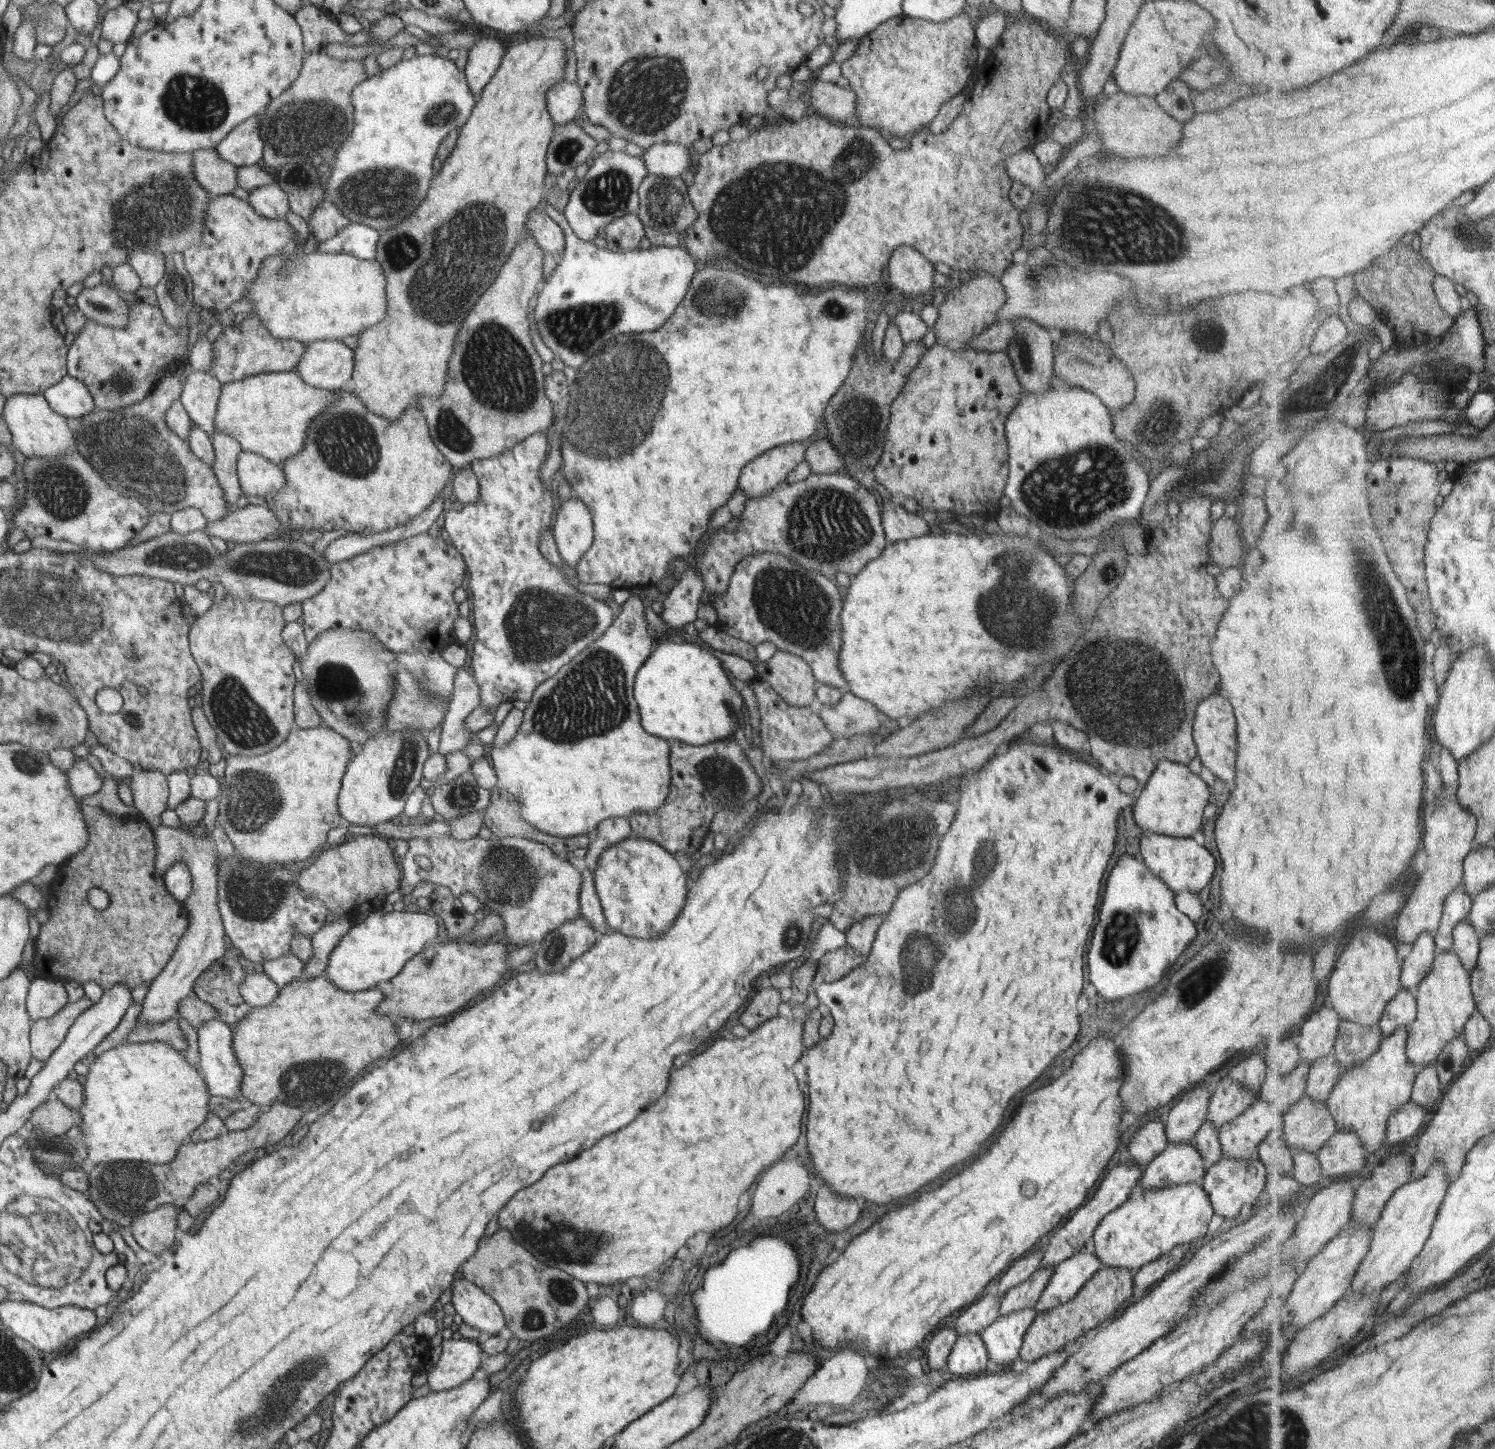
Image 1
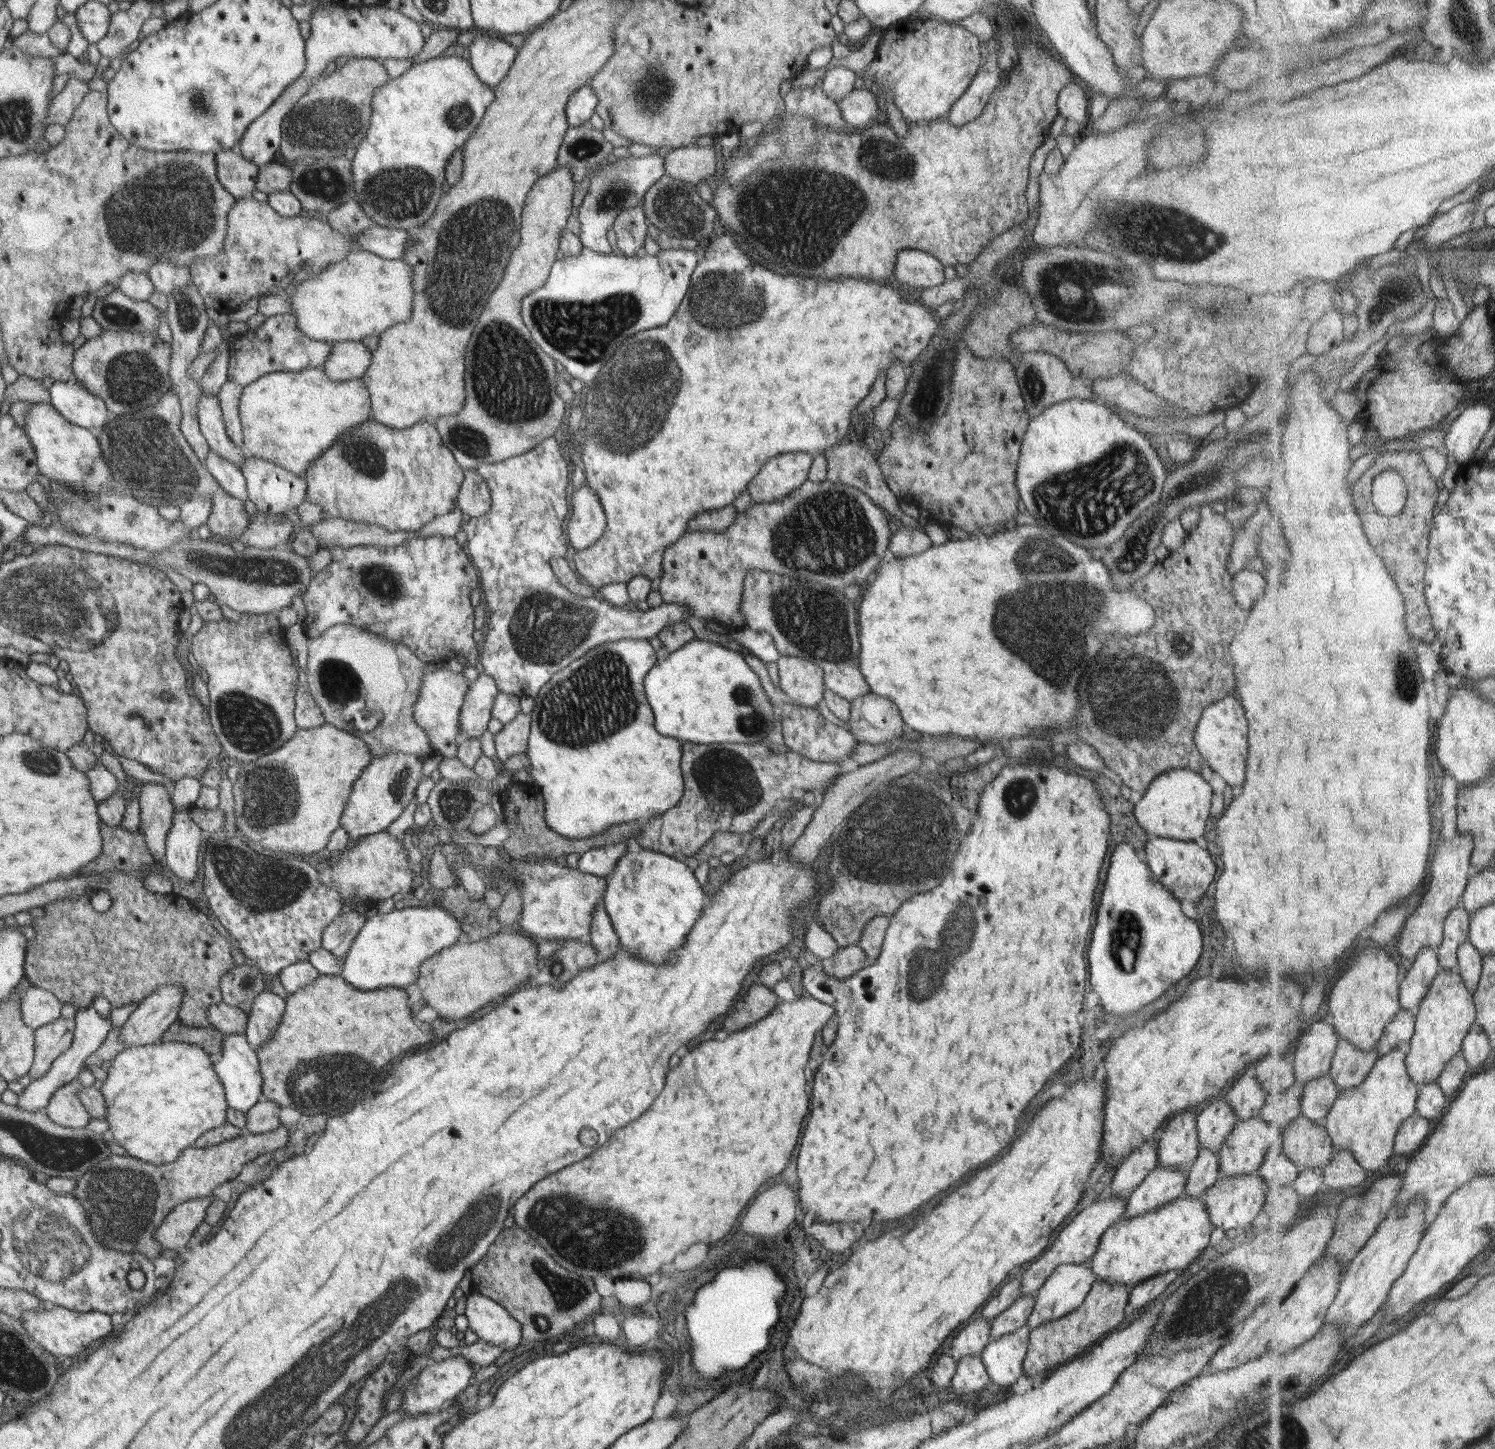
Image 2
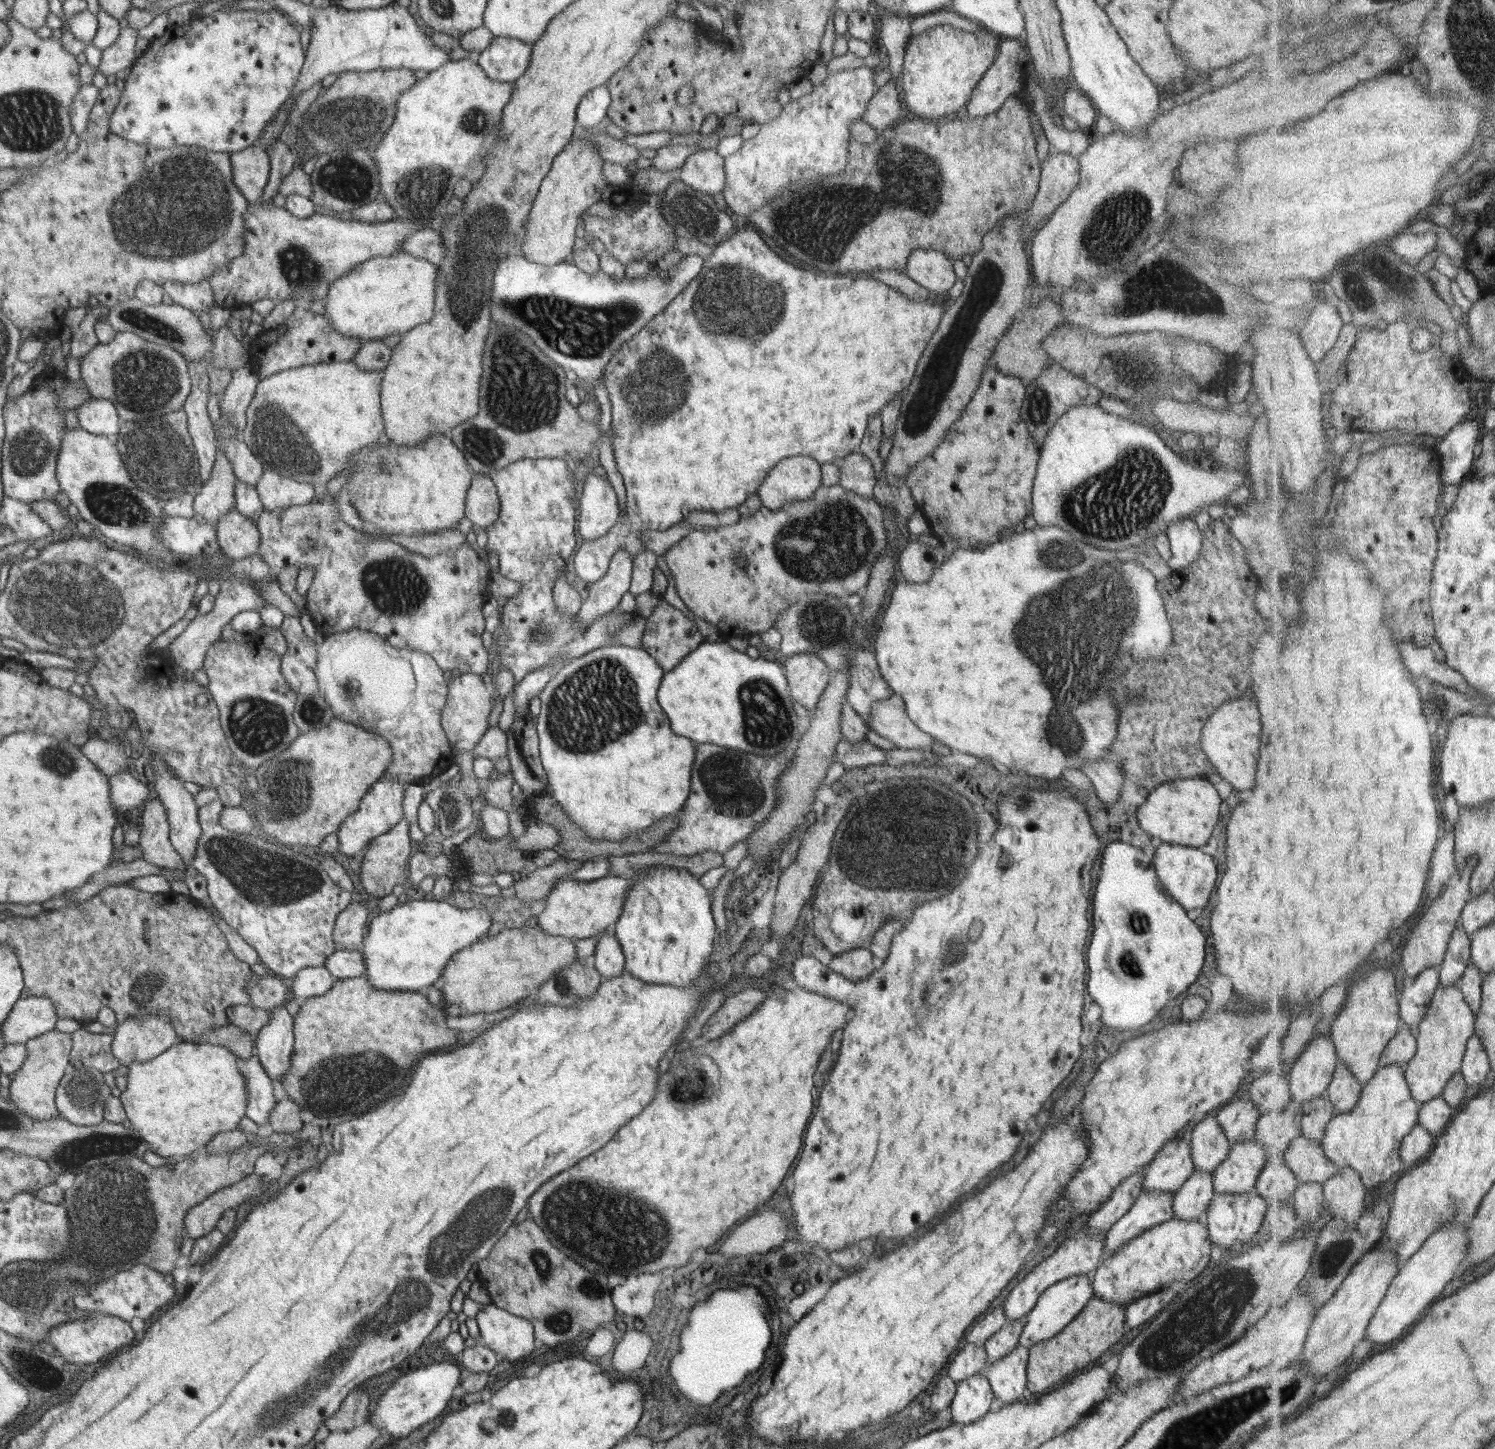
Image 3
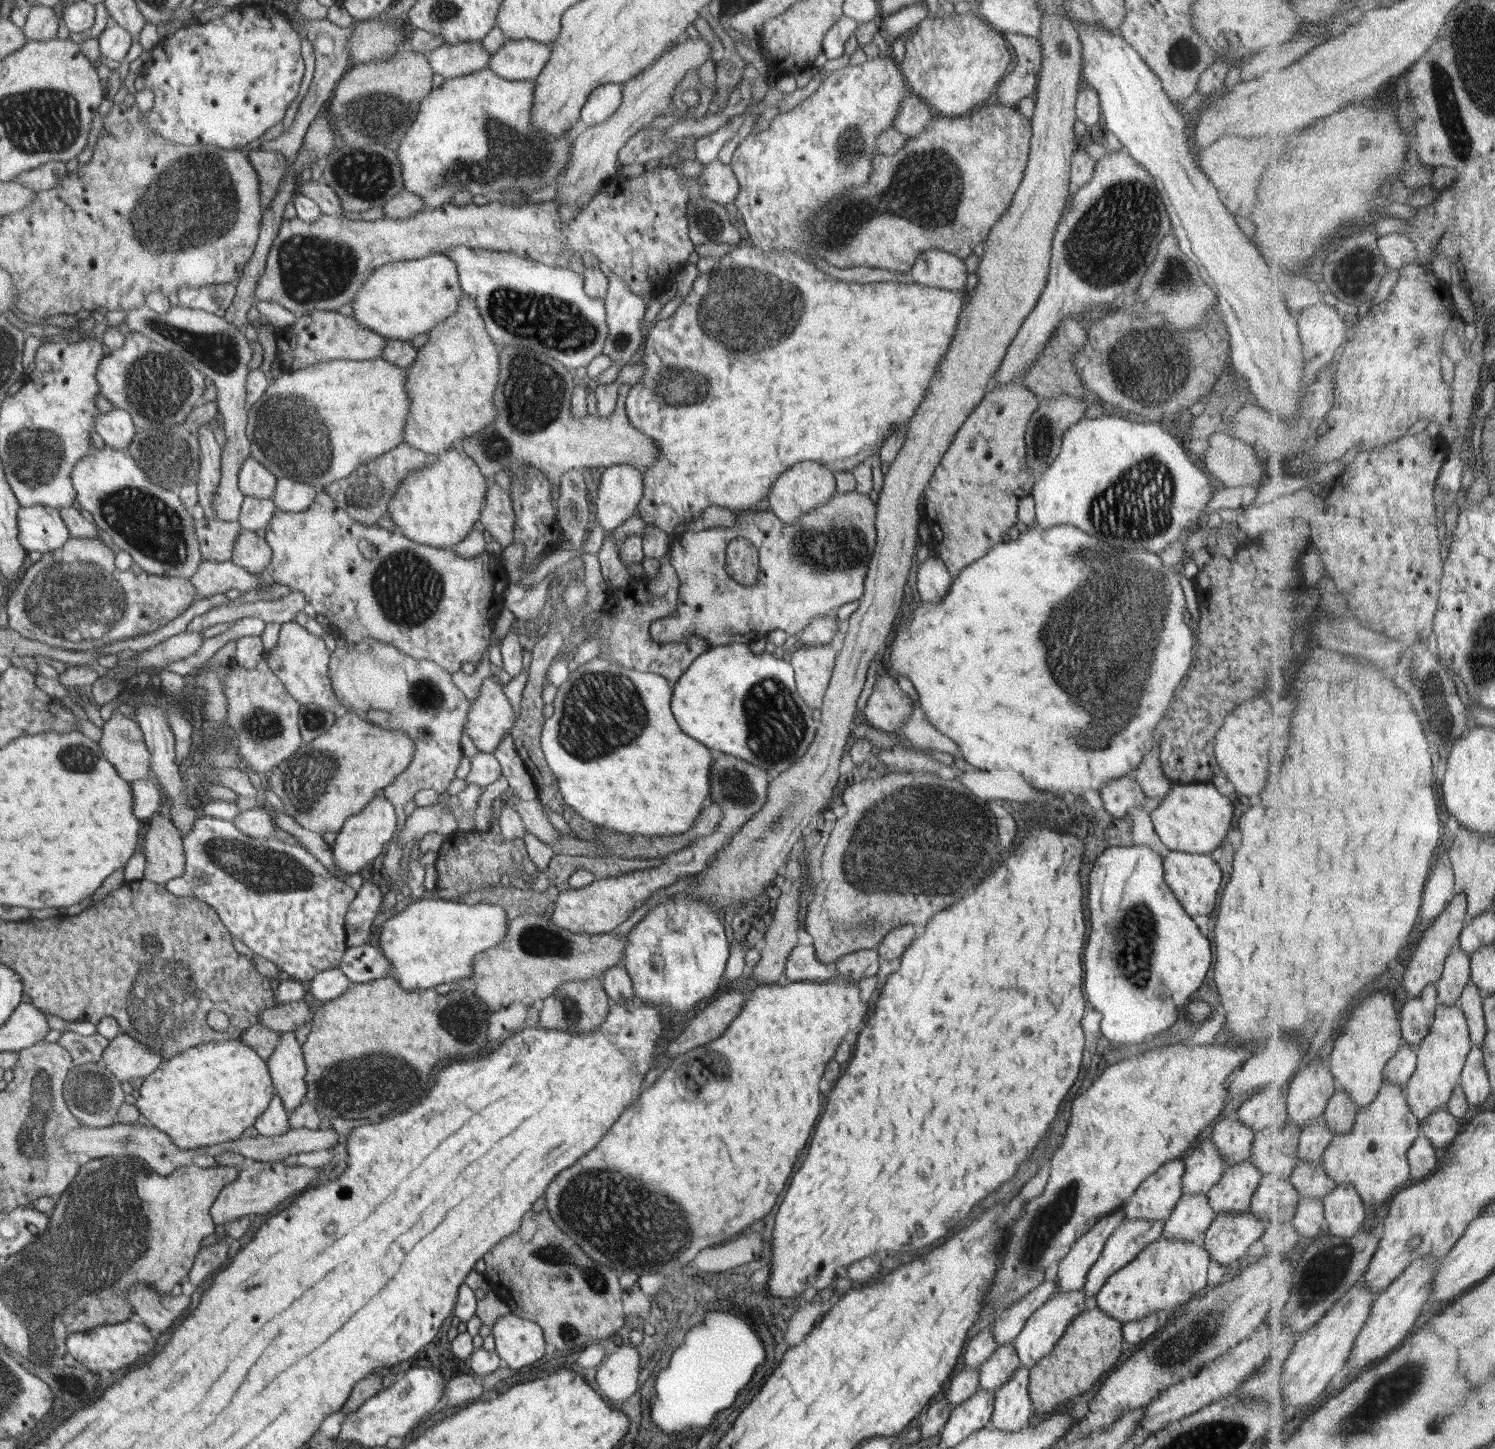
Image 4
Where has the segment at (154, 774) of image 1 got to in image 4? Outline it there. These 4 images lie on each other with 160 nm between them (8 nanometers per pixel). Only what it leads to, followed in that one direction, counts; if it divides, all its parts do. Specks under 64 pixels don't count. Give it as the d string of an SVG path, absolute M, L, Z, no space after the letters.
M164 812L149 820L148 834L144 837L146 868L143 878L156 884L182 876L186 870L186 851L183 837L174 822Z

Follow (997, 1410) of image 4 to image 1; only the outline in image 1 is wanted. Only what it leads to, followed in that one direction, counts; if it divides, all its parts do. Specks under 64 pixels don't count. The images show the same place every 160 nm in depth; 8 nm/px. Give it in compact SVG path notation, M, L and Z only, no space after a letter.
M1035 1306L1002 1314L980 1333L992 1365L1010 1366L1018 1358L1025 1332L1037 1314Z

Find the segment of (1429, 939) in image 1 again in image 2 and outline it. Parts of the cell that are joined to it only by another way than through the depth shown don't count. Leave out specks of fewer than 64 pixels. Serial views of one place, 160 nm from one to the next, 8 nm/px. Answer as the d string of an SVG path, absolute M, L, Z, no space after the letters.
M1427 946L1412 964L1403 980L1401 999L1405 1008L1418 1011L1418 1008L1430 994L1434 981L1446 968L1437 953L1437 948Z

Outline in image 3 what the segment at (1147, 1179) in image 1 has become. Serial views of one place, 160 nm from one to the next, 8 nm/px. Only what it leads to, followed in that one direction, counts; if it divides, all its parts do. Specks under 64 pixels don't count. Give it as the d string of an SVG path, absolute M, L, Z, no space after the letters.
M1156 1191L1142 1192L1136 1199L1134 1206L1132 1206L1116 1224L1113 1224L1112 1228L1105 1234L1103 1257L1110 1259L1110 1257L1114 1255L1114 1252L1120 1250L1139 1234L1146 1232L1146 1230L1157 1224L1162 1224L1173 1218L1173 1196L1174 1193L1156 1193Z

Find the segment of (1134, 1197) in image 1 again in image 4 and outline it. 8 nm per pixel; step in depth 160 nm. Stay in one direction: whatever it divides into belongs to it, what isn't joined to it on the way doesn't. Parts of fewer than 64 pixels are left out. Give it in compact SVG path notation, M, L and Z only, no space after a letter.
M1161 1236L1140 1252L1132 1263L1112 1274L1095 1296L1093 1304L1123 1325L1142 1320L1159 1310L1173 1314L1176 1306L1185 1304L1196 1293L1207 1289L1209 1264L1210 1255L1203 1246Z

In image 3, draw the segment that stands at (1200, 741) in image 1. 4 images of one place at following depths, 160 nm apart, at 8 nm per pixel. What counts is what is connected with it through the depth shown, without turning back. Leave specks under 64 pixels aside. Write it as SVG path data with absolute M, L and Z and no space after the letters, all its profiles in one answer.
M1232 700L1220 706L1201 730L1201 747L1215 772L1232 785L1234 789L1251 790L1256 784L1256 764L1258 764L1262 737L1262 722L1258 704L1254 700Z

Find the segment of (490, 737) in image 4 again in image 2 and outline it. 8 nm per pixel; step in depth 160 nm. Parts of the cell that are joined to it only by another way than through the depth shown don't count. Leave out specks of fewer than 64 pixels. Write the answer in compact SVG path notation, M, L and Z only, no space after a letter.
M441 665L435 672L424 672L421 694L414 706L414 720L427 730L432 746L446 758L457 756L461 736L460 709L464 705L464 696L468 692L468 680L463 674L456 674Z

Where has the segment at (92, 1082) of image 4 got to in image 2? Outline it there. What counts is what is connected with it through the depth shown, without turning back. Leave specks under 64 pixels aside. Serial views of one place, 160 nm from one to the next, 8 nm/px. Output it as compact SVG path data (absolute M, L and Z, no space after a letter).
M78 1076L76 1079L61 1086L50 1097L49 1103L45 1108L46 1116L52 1119L54 1124L64 1126L64 1128L85 1128L88 1126L91 1122L91 1117L77 1093L83 1087Z

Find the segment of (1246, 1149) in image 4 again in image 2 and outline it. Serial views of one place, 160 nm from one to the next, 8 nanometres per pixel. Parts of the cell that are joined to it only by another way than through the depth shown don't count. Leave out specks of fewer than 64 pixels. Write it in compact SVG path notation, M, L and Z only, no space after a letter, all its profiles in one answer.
M1252 1070L1238 1076L1233 1081L1230 1091L1222 1097L1229 1104L1229 1107L1236 1112L1238 1121L1246 1121L1259 1116L1267 1097L1267 1091L1261 1087Z

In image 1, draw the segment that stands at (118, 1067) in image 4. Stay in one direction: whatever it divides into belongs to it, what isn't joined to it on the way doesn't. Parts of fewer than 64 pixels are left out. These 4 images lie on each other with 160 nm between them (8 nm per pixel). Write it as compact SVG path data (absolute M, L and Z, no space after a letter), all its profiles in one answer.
M202 824L187 825L190 829L170 828L168 826L159 826L156 828L156 842L158 843L158 860L156 861L156 874L165 874L165 872L176 861L184 861L193 874L193 892L190 893L186 900L184 900L184 906L188 913L188 929L183 934L183 938L179 941L179 946L176 952L172 955L171 960L167 964L167 968L163 970L155 980L148 986L148 992L143 998L141 1003L141 1011L139 1012L139 1022L144 1024L158 1024L166 1020L175 1018L177 1012L179 1012L179 1005L181 1000L191 996L195 982L199 976L215 961L224 956L224 931L222 928L222 920L220 920L219 912L219 870L218 870L218 856L217 852L214 852L214 842L210 842L210 835L206 835L206 831Z

